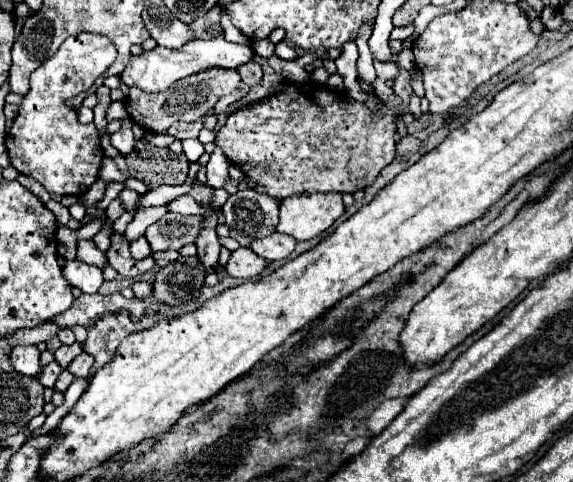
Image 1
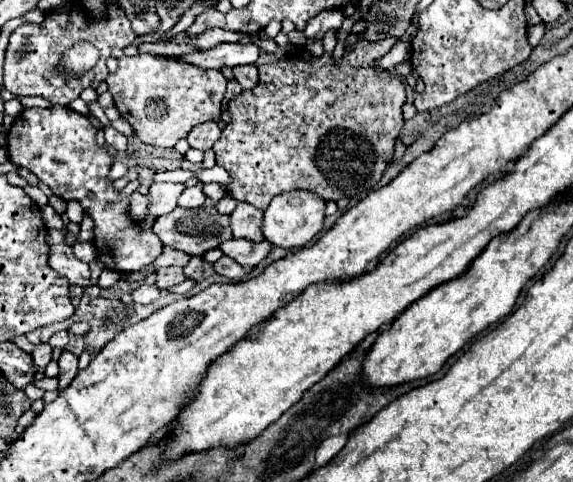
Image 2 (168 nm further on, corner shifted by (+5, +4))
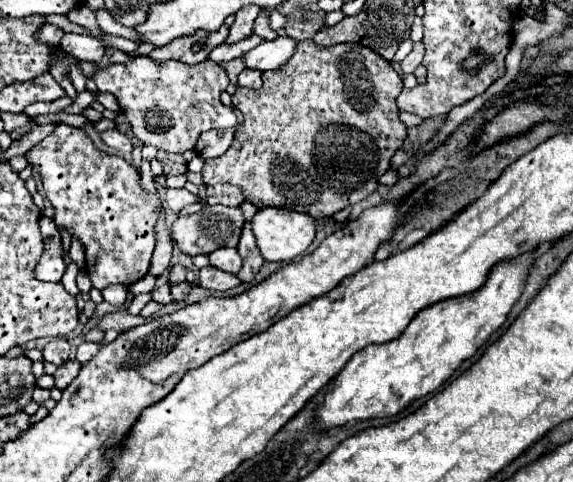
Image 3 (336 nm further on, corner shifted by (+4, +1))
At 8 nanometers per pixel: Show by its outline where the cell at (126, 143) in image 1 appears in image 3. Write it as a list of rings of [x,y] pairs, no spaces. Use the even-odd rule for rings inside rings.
[[[114,128],[114,130],[106,130],[106,132],[102,132],[100,138],[102,138],[102,142],[104,142],[106,146],[114,148],[114,150],[120,152],[120,154],[128,154],[128,152],[132,152],[132,148],[134,148],[132,142],[130,142],[122,132],[118,132],[116,128]]]

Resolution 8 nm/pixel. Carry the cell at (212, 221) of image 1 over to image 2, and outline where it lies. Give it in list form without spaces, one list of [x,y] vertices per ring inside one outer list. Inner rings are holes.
[[[191,257],[191,261],[185,265],[185,275],[189,279],[199,279],[203,275],[203,269],[205,269],[205,261],[203,257]]]

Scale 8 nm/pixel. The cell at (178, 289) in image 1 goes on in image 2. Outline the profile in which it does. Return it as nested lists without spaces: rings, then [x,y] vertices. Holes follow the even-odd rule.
[[[163,267],[155,275],[157,275],[157,281],[155,281],[157,289],[171,289],[187,279],[181,267]]]

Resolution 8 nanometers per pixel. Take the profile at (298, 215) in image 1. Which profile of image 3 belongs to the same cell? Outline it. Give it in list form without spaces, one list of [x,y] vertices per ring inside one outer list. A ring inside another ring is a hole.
[[[262,208],[250,220],[252,232],[256,238],[256,246],[266,262],[290,262],[300,256],[314,240],[316,228],[314,218],[300,212],[288,212],[284,208]]]

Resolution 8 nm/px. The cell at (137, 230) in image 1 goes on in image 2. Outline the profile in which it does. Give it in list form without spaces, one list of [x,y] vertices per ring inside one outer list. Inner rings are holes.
[[[155,183],[149,187],[149,213],[153,217],[165,215],[177,207],[177,197],[183,193],[185,185],[179,183]]]

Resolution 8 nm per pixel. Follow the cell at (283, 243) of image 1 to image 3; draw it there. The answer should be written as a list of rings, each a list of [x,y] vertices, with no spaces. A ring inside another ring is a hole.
[[[218,248],[212,254],[208,254],[208,258],[210,258],[210,266],[230,272],[230,274],[236,274],[242,266],[242,260],[240,260],[236,248]]]

